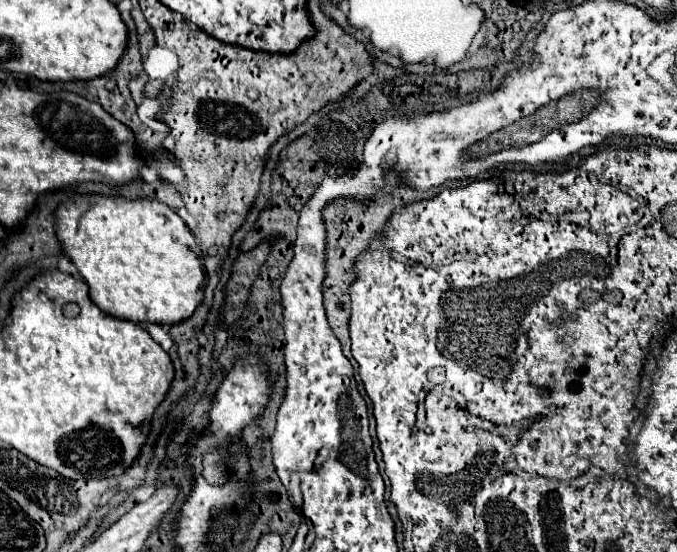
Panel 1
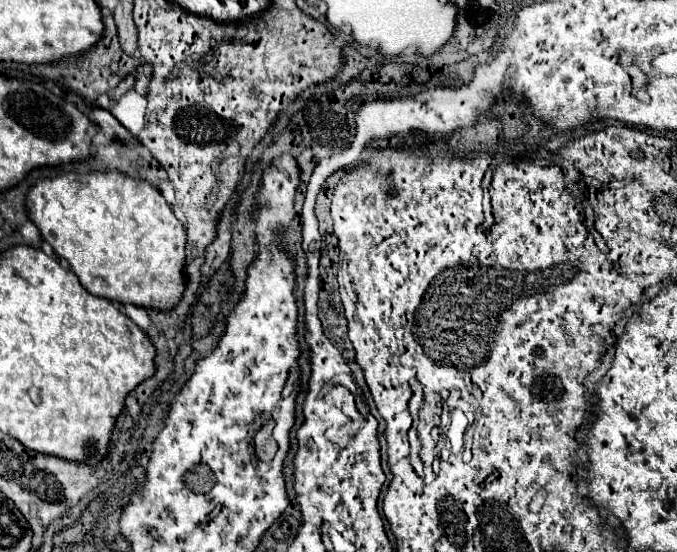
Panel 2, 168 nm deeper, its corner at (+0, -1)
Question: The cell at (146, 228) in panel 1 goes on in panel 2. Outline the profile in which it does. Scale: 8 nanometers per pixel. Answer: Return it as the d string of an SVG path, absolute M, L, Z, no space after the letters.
M112 170L94 174L60 172L52 180L40 180L30 190L28 210L42 238L60 258L68 260L70 270L90 294L110 302L134 304L160 312L176 308L182 300L186 292L186 280L182 276L186 264L186 230L154 186Z

